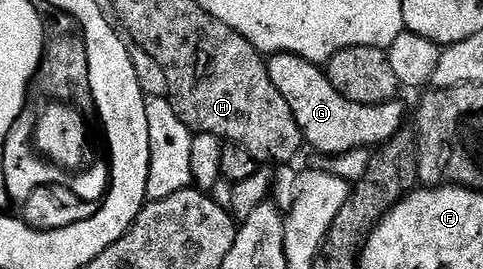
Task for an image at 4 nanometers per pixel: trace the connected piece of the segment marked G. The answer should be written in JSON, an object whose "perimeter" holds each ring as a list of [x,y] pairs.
{"perimeter":[[[274,55],[267,60],[267,65],[270,81],[274,81],[274,89],[286,97],[290,113],[294,113],[294,121],[298,121],[298,129],[304,134],[305,144],[320,151],[321,156],[341,155],[363,147],[375,149],[390,142],[405,126],[404,107],[400,101],[378,105],[346,101],[346,97],[330,85],[327,74],[301,55]]]}

